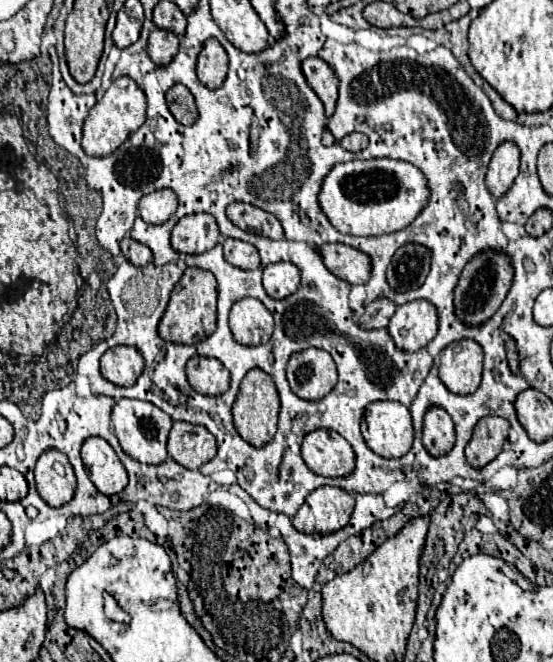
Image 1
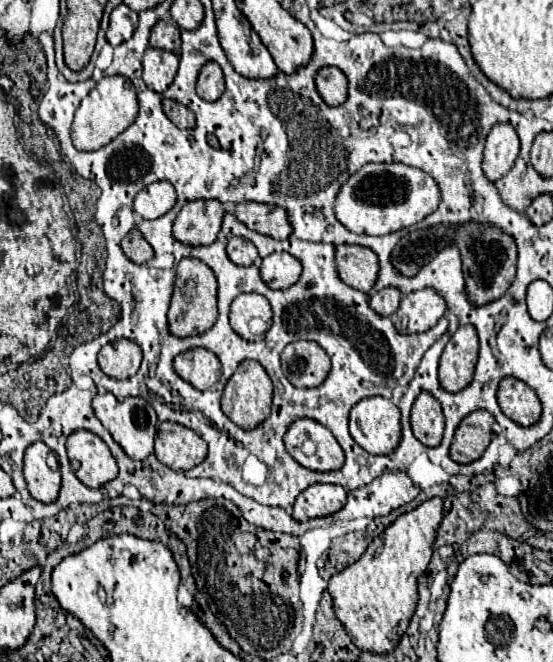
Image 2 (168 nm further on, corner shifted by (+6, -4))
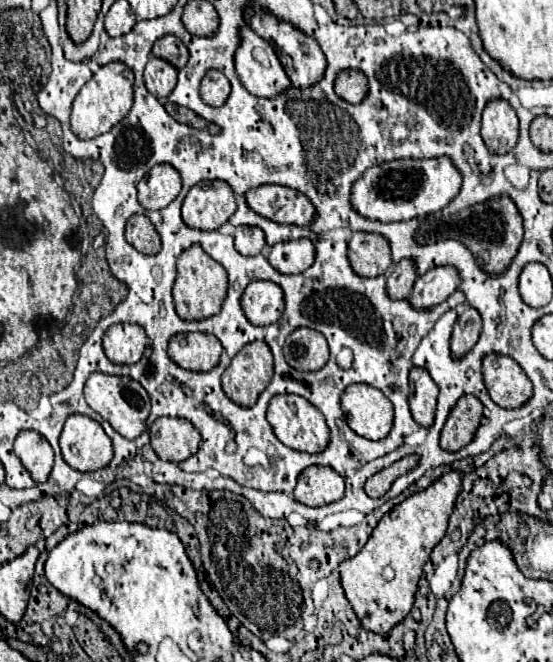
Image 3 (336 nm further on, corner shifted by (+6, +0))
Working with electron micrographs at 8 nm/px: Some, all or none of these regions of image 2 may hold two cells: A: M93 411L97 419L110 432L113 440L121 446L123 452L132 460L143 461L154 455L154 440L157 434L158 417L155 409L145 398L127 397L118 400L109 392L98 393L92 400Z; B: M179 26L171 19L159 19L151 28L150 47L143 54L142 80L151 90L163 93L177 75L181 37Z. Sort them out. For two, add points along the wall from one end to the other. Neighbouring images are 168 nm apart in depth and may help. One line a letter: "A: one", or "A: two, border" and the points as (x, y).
A: one
B: two, border (150, 47), (160, 47), (172, 51), (178, 56)

